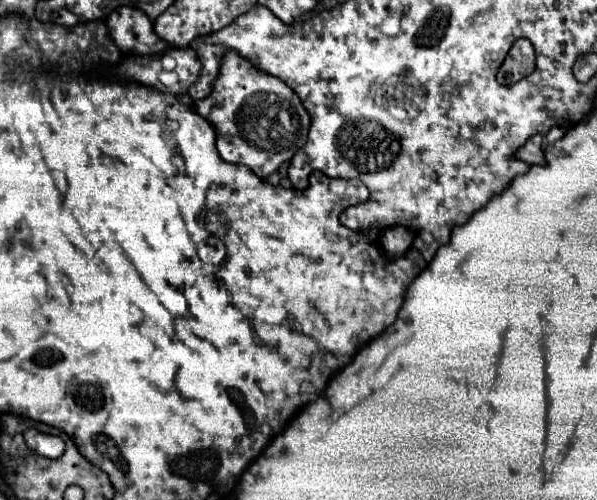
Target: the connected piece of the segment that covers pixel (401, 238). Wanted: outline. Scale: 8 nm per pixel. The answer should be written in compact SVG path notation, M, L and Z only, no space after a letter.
M399 226L399 228L387 228L383 234L381 234L381 246L385 248L385 252L391 256L391 258L397 258L401 254L405 254L411 244L415 240L415 232Z

